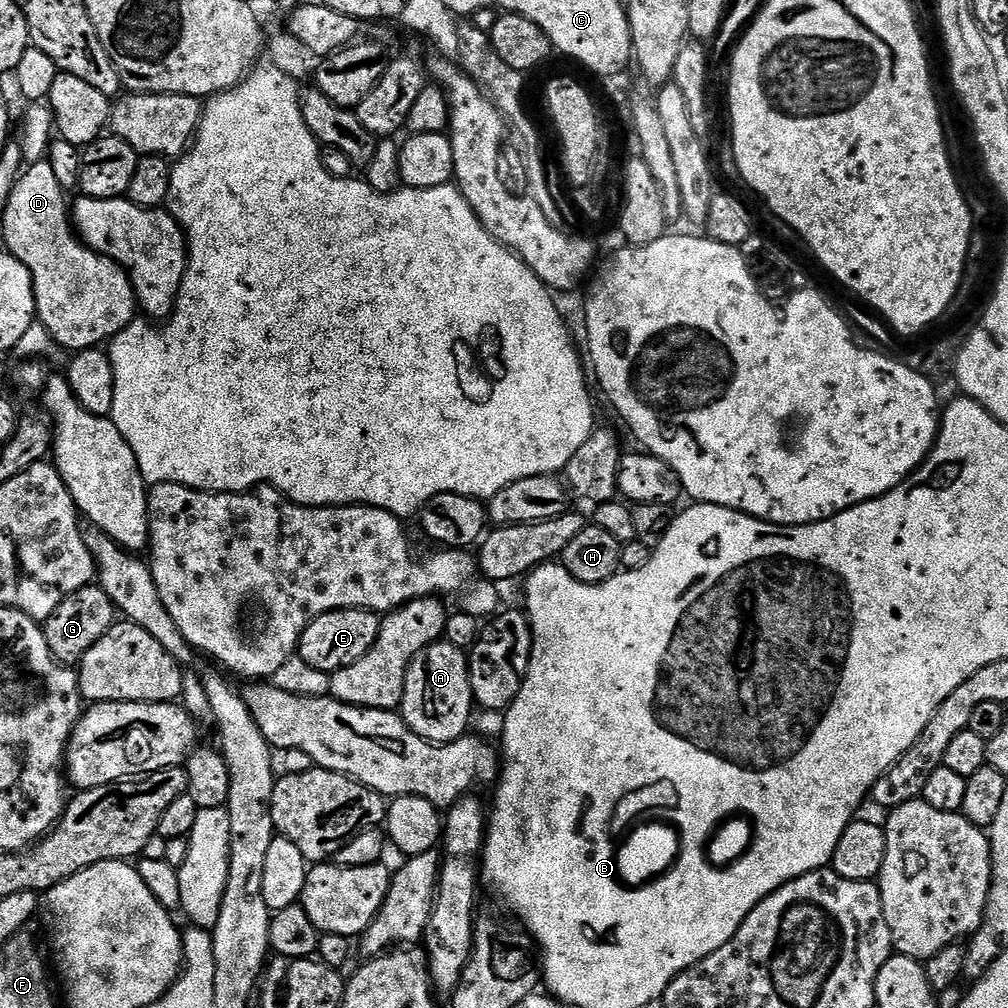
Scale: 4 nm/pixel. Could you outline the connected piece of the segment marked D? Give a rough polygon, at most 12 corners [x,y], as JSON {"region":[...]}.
{"region":[[47,159],[21,171],[3,247],[57,345],[137,319],[132,279],[77,236]]}

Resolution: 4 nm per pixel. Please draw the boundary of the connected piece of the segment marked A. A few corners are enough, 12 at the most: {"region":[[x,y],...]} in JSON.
{"region":[[424,649],[408,667],[399,711],[418,738],[469,731],[465,649]]}

